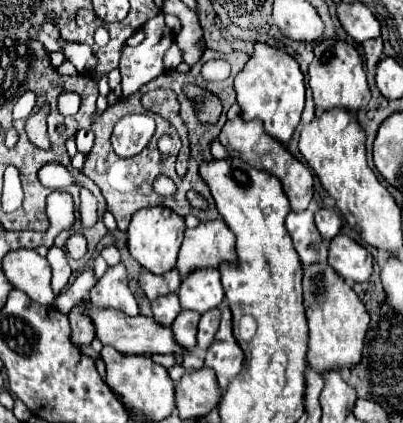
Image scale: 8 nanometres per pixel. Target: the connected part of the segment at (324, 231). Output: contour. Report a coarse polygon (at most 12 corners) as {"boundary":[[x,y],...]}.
{"boundary":[[331,208],[315,212],[315,224],[323,240],[341,230],[341,218]]}

